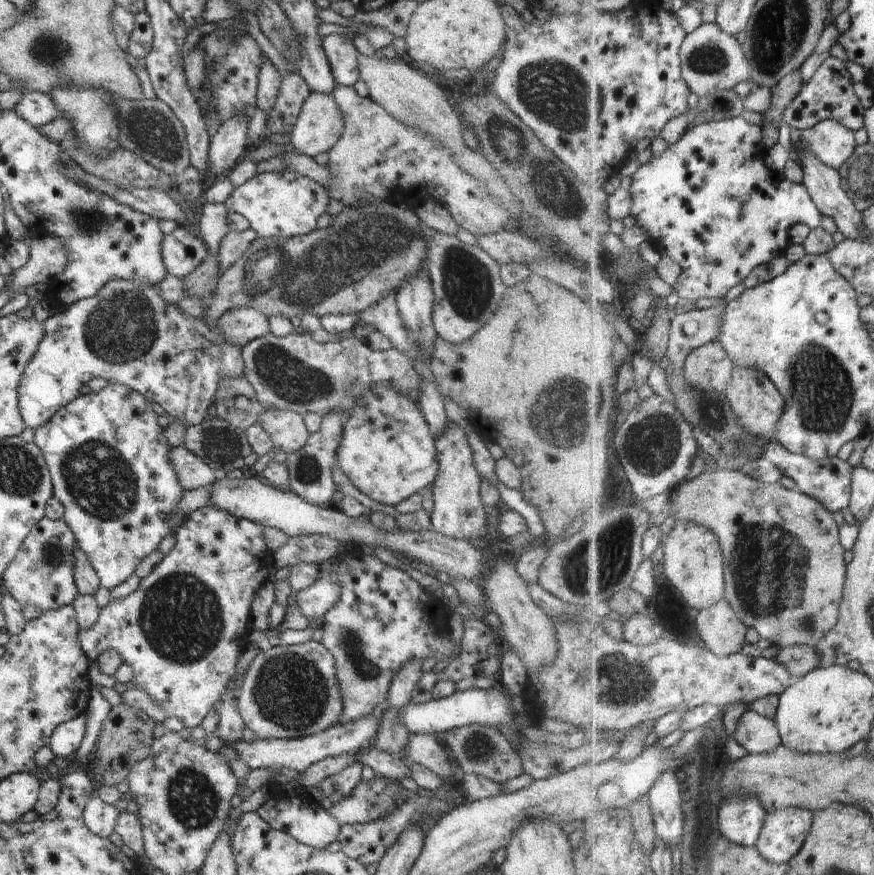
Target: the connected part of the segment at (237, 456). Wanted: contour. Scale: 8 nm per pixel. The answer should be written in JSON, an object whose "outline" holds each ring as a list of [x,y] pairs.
{"outline":[[[218,415],[214,418],[204,419],[200,424],[186,427],[182,447],[192,452],[203,460],[212,470],[232,471],[244,466],[252,466],[257,460],[257,454],[247,441],[246,433],[243,429],[233,427]]]}

